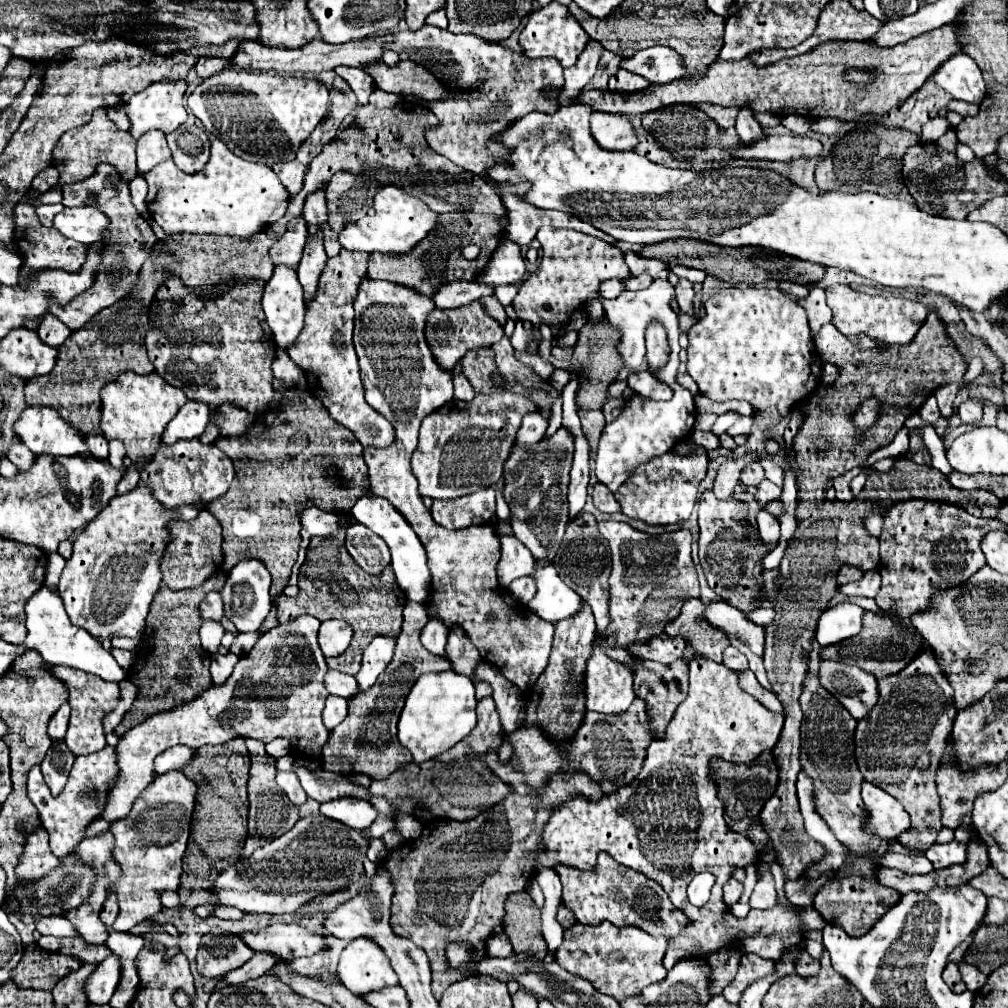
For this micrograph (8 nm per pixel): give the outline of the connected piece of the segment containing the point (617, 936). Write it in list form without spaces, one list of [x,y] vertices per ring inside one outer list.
[[[609,921],[599,925],[581,925],[565,929],[561,947],[555,951],[555,961],[569,973],[589,979],[599,991],[615,997],[619,1003],[629,997],[639,997],[647,985],[665,979],[663,955],[667,949],[665,939],[655,939],[637,927],[615,927]]]

